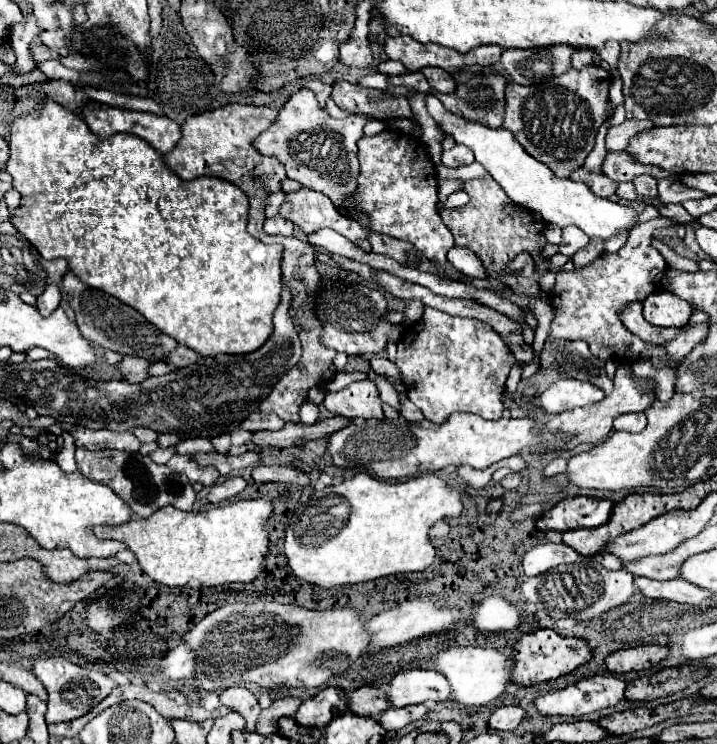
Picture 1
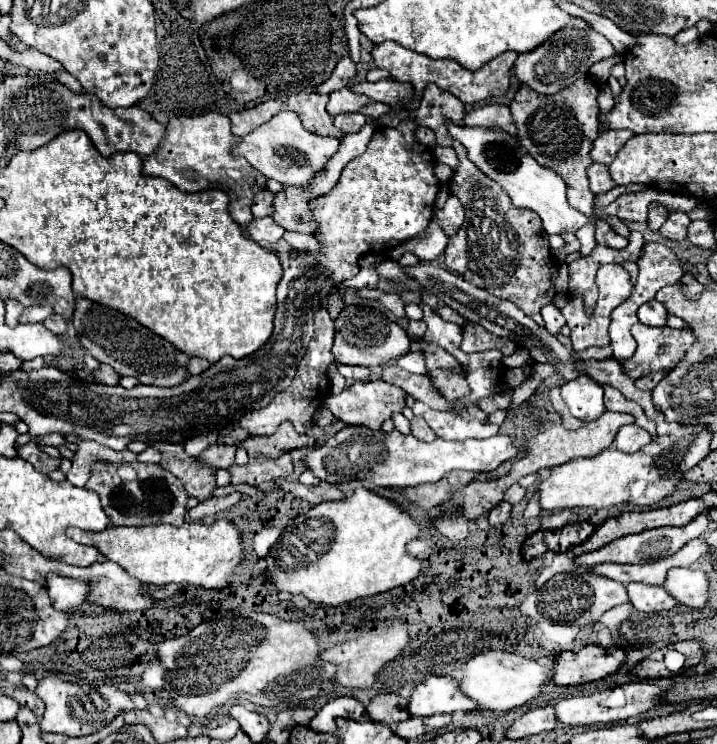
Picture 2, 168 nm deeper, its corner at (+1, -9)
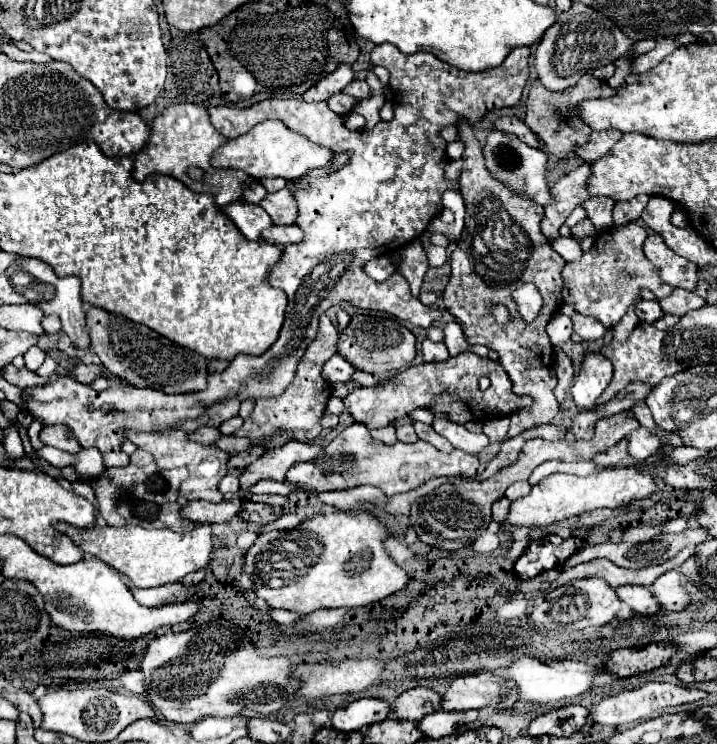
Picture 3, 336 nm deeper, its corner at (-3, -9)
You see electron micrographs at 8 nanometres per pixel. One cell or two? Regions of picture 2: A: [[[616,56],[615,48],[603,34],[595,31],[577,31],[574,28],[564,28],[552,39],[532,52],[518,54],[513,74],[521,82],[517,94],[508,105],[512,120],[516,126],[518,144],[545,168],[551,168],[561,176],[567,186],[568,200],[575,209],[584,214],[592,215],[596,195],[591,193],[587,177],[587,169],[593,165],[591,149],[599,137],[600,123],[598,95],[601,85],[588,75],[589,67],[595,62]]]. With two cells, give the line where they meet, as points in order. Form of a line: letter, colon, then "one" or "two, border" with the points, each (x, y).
A: two, border (587, 75), (581, 75), (566, 87), (551, 94), (539, 93), (526, 84), (521, 85)

